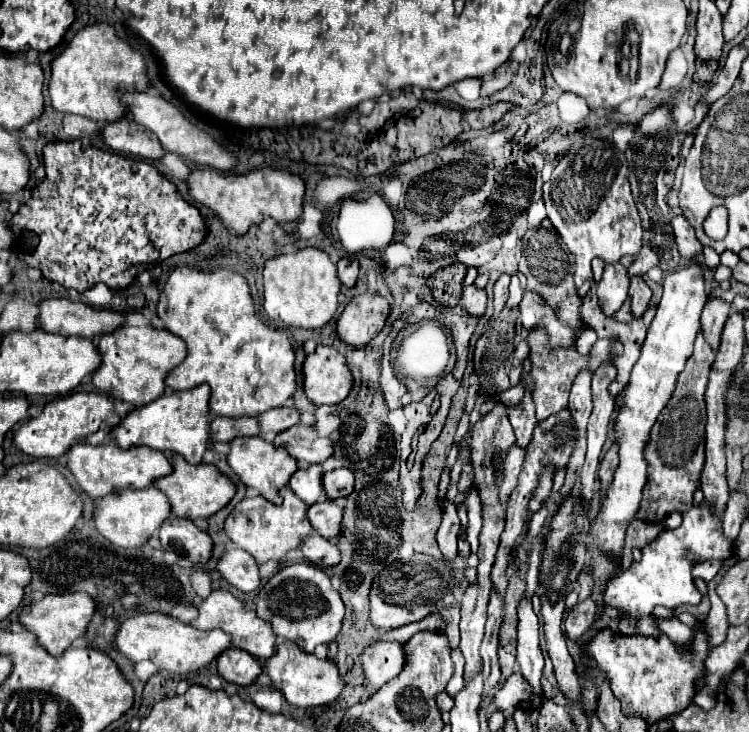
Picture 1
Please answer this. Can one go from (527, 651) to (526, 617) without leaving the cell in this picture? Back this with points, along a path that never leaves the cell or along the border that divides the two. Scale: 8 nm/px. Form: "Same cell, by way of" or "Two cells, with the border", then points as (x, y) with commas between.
Same cell, by way of (528, 634)

